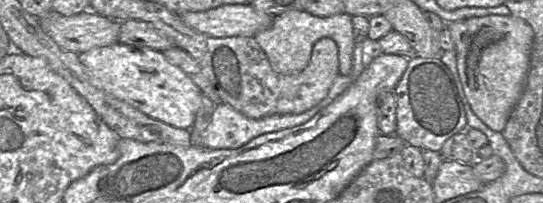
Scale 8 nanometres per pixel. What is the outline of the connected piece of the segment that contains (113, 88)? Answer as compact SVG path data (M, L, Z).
M119 42L82 52L79 59L104 91L170 126L190 130L203 105L203 94L198 86L160 51Z

